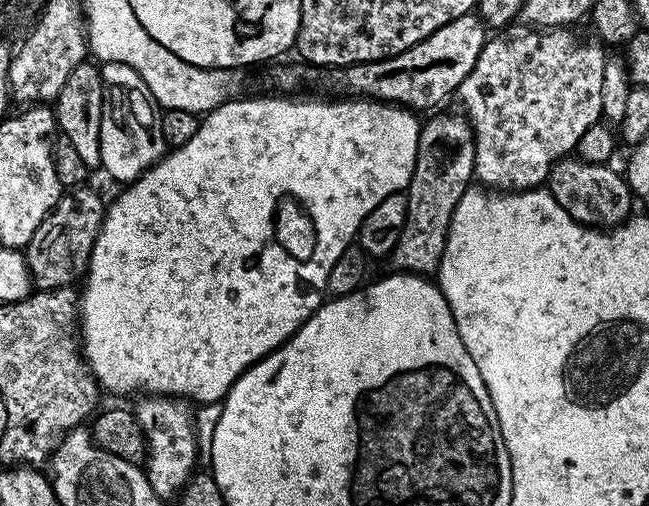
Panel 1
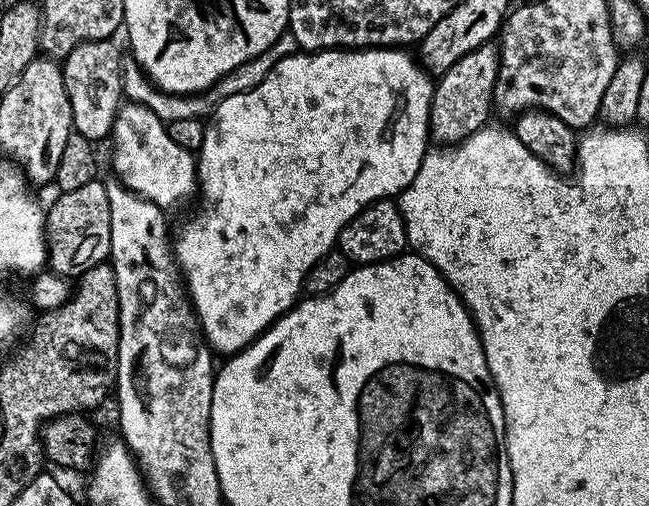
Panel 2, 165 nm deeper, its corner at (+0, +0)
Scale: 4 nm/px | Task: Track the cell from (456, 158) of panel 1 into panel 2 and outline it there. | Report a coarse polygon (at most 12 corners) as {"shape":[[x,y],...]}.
{"shape":[[489,42],[439,73],[428,115],[437,145],[489,123],[500,49]]}

